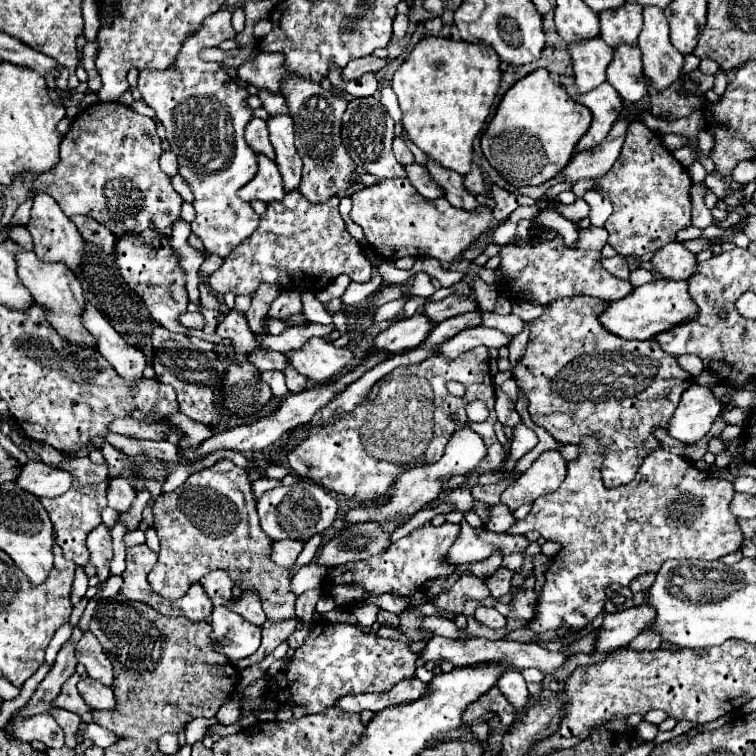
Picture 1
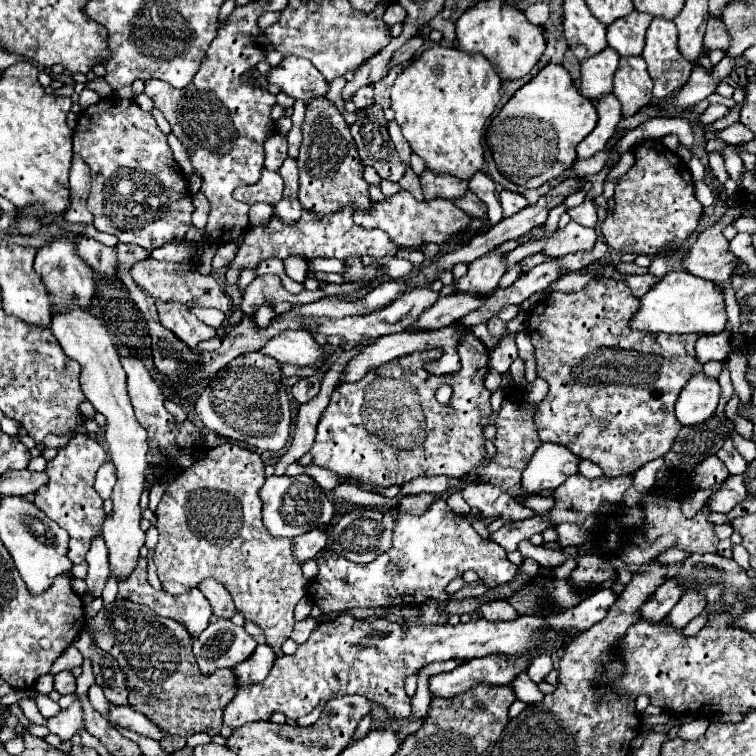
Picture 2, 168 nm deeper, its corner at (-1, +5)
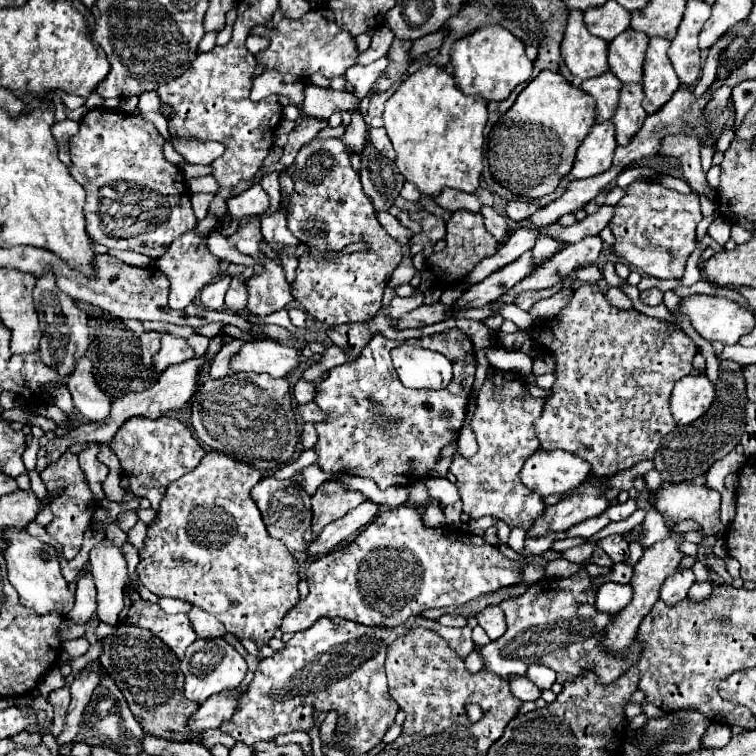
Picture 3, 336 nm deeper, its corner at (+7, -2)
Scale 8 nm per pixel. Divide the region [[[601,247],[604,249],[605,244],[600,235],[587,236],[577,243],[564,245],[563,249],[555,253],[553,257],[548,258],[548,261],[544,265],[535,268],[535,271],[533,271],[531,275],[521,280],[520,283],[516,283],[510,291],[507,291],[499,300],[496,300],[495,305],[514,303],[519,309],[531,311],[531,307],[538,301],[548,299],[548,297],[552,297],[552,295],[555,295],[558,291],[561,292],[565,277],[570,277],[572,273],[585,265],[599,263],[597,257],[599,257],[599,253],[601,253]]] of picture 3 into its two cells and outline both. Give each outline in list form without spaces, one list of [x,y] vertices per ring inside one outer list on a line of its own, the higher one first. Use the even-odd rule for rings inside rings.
[[[600,235],[587,236],[577,243],[564,245],[563,249],[548,258],[544,265],[535,268],[531,275],[521,280],[520,283],[516,283],[510,291],[496,300],[495,305],[514,303],[522,291],[553,287],[581,267],[599,263],[597,257],[601,253],[601,247],[604,249],[605,244]]]
[[[563,282],[556,283],[555,286],[549,287],[547,289],[533,290],[533,291],[522,291],[519,296],[515,299],[514,304],[519,307],[519,309],[524,309],[524,311],[531,311],[531,307],[535,305],[538,301],[542,299],[548,299],[552,297],[558,291],[561,292],[563,287]]]

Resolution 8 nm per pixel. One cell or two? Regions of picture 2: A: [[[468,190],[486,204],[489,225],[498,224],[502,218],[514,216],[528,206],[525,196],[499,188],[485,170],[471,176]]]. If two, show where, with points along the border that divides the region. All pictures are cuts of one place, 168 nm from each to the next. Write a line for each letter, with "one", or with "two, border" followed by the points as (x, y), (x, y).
A: two, border (499, 188), (497, 198), (504, 217)

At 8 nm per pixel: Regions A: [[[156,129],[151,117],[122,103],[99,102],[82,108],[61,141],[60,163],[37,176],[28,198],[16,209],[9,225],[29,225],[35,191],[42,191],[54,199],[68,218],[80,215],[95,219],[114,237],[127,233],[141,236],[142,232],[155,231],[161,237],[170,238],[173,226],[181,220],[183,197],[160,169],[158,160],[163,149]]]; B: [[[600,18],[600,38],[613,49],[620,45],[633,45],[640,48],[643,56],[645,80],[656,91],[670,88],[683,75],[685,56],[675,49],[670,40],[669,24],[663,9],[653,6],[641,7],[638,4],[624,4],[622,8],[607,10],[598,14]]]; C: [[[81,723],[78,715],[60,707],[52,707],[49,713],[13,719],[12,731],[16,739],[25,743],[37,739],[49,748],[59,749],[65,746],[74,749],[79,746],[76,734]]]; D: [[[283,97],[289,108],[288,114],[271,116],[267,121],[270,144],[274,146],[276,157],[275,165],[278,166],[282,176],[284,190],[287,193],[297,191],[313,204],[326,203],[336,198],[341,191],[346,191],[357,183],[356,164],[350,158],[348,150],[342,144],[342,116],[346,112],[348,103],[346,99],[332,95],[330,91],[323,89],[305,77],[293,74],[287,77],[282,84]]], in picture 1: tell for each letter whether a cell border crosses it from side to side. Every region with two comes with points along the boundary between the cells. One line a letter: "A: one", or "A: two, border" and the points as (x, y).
A: one
B: two, border (643, 8), (642, 28), (637, 36), (637, 45)
C: two, border (48, 713), (61, 727), (64, 734), (64, 745)
D: two, border (289, 114), (293, 123), (295, 151), (302, 162), (298, 189)

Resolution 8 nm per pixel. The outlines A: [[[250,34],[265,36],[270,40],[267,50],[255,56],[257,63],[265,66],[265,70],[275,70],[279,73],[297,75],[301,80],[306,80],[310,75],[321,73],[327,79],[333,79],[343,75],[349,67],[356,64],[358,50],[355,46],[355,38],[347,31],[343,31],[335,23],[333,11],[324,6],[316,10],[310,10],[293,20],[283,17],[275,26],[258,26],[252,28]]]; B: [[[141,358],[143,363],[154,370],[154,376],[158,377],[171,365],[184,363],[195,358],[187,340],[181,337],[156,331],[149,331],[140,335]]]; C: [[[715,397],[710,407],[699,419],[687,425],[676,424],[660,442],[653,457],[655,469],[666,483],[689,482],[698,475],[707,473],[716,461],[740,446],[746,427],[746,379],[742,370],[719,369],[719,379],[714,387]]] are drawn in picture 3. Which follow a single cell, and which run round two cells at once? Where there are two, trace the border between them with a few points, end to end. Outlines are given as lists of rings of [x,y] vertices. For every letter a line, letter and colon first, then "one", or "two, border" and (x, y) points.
A: one
B: two, border (162, 333), (159, 348), (151, 358), (152, 367)
C: one

